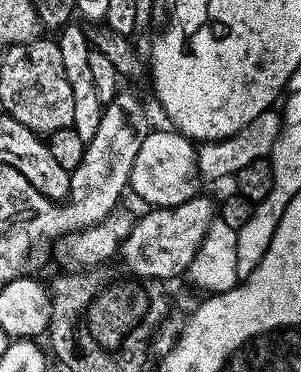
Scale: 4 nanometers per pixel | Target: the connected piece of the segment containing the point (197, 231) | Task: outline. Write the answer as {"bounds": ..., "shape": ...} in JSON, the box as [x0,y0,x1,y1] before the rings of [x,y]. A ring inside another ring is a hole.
{"bounds":[121,195,217,283],"shape":[[[204,195],[190,197],[185,203],[168,209],[151,207],[143,218],[132,224],[129,235],[121,244],[122,264],[140,279],[167,283],[170,277],[183,277],[190,267],[211,222],[216,220],[217,205]],[[127,264],[127,265],[126,265]]]}

